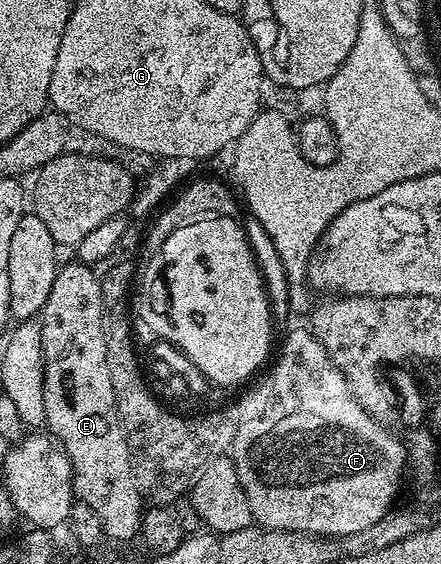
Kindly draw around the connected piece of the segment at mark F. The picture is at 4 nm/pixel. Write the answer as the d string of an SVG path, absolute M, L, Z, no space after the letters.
M292 329L284 346L280 349L280 358L271 362L272 370L269 371L264 385L256 388L248 395L250 405L248 412L248 486L246 499L250 503L253 522L262 529L288 530L305 534L313 534L318 538L340 538L363 531L382 519L384 513L397 504L396 496L400 493L400 480L404 477L404 461L406 465L406 445L401 442L388 429L383 429L381 422L368 412L357 398L353 397L352 390L348 388L348 381L333 365L328 352L322 347L316 334L304 329Z

